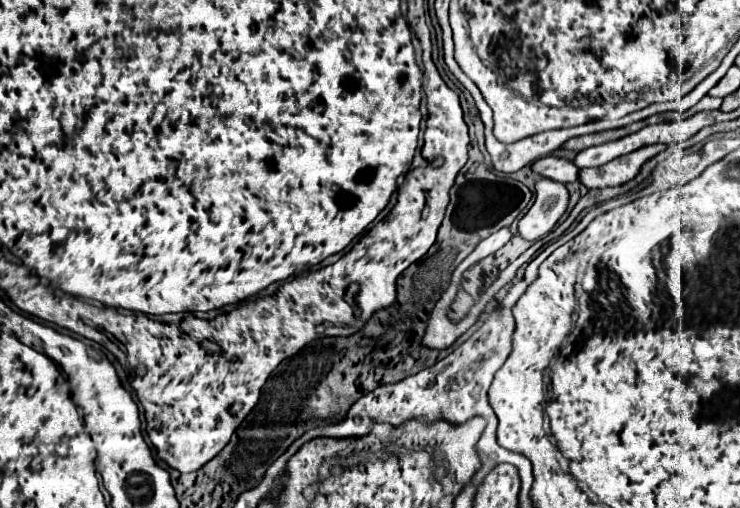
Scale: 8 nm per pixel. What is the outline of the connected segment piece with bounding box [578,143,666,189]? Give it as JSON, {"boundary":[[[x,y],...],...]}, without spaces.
{"boundary":[[[662,143],[650,145],[650,147],[646,145],[642,149],[636,149],[634,153],[628,153],[626,157],[618,157],[618,159],[606,163],[606,165],[592,167],[592,169],[580,169],[578,181],[582,185],[586,185],[588,189],[624,185],[638,175],[644,161],[648,161],[650,157],[654,157],[656,153],[660,153],[664,149],[666,149],[666,145],[662,145]]]}

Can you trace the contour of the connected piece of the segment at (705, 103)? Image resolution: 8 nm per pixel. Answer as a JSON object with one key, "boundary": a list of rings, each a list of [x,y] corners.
{"boundary":[[[706,95],[698,105],[696,105],[696,109],[692,109],[692,113],[698,113],[698,111],[710,111],[710,109],[718,109],[722,105],[722,99],[714,99],[714,97],[710,97],[710,95]]]}

